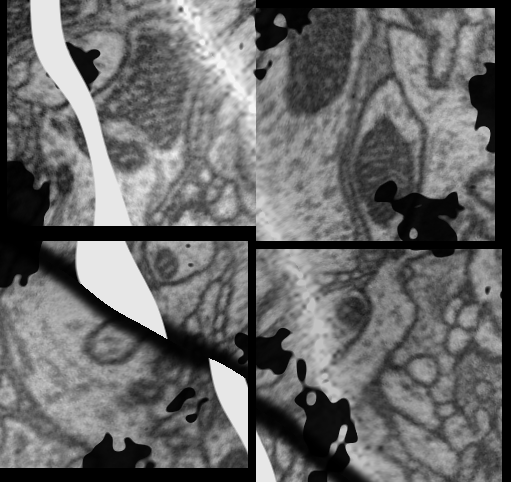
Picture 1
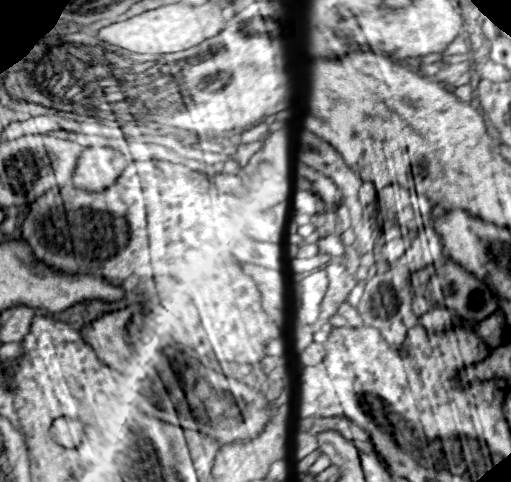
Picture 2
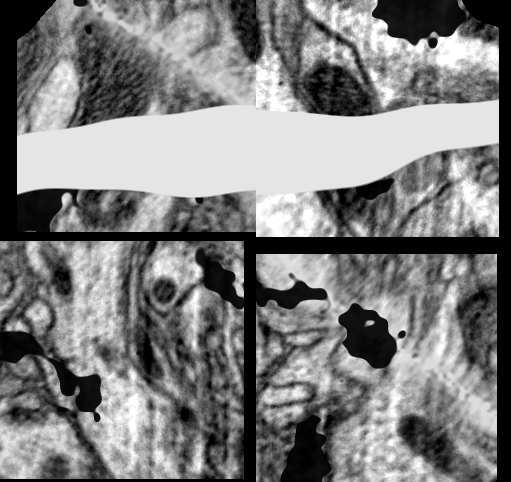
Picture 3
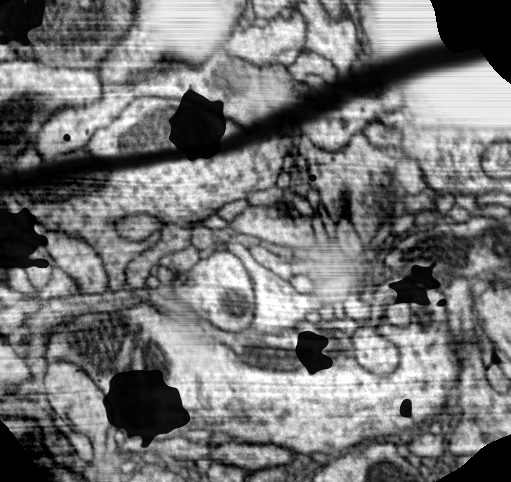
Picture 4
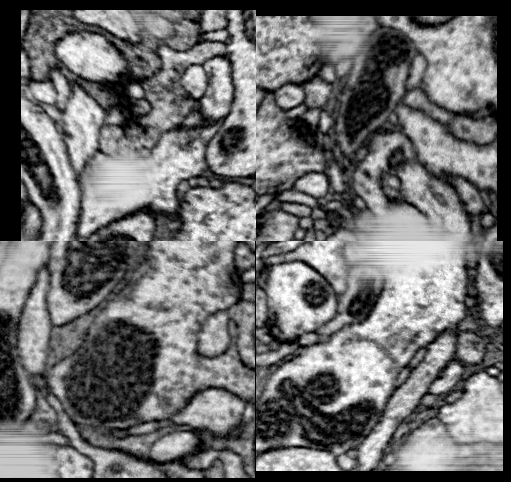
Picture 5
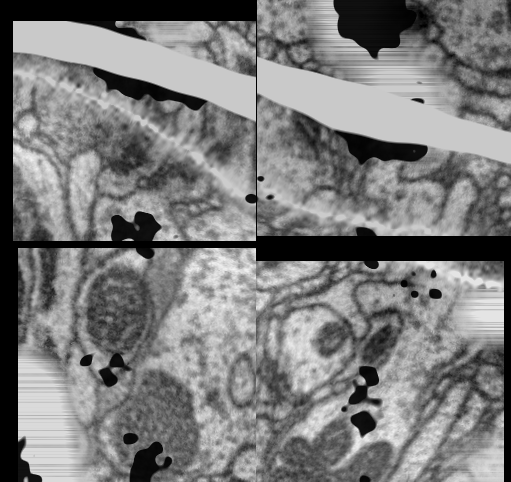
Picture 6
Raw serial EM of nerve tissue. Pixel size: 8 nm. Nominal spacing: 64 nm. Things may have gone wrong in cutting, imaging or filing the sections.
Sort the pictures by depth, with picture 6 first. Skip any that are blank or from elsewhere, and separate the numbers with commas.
6, 5, 4, 1, 3, 2

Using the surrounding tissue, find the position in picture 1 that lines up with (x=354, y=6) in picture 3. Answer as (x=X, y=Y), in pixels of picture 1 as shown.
(x=442, y=91)

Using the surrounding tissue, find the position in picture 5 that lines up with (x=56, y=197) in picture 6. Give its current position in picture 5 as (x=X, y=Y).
(x=60, y=152)

